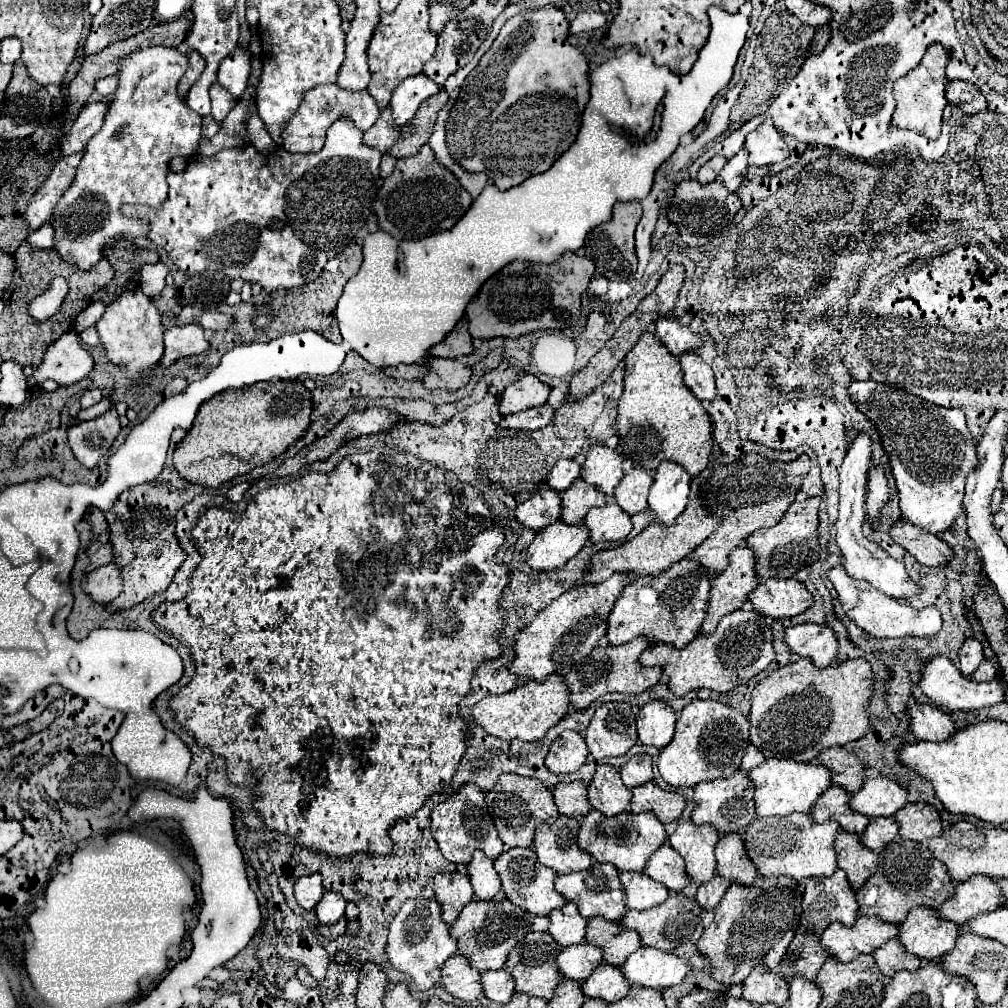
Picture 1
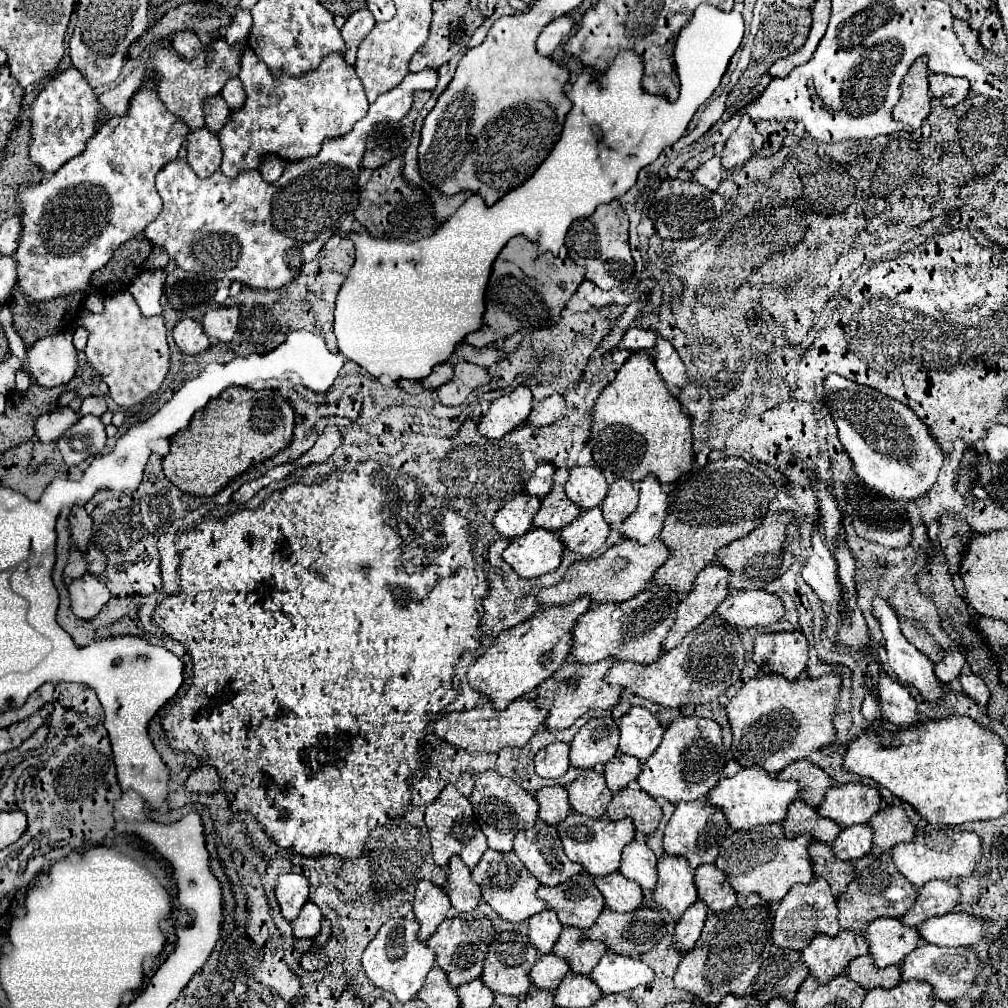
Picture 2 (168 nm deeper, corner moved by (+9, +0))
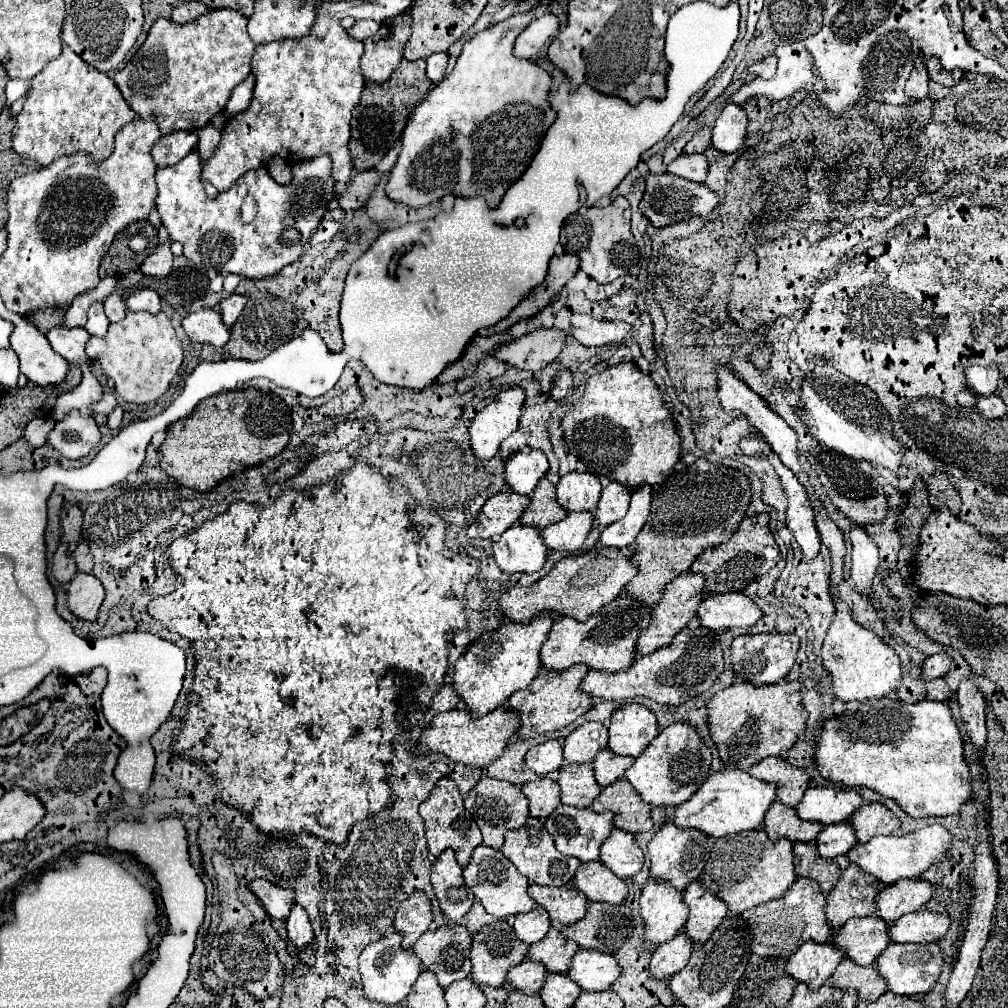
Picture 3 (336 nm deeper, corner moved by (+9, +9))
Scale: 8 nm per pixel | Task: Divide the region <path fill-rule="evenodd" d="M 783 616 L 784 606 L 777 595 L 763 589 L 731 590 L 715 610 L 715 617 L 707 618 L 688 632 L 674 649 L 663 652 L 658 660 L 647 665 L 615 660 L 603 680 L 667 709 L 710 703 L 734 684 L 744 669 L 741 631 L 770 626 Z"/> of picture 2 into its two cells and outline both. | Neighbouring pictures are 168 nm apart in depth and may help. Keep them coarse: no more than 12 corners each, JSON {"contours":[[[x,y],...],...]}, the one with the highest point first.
{"contours":[[[731,590],[715,616],[743,631],[784,616],[777,595]],[[715,616],[643,665],[603,680],[663,708],[717,699],[745,666]]]}

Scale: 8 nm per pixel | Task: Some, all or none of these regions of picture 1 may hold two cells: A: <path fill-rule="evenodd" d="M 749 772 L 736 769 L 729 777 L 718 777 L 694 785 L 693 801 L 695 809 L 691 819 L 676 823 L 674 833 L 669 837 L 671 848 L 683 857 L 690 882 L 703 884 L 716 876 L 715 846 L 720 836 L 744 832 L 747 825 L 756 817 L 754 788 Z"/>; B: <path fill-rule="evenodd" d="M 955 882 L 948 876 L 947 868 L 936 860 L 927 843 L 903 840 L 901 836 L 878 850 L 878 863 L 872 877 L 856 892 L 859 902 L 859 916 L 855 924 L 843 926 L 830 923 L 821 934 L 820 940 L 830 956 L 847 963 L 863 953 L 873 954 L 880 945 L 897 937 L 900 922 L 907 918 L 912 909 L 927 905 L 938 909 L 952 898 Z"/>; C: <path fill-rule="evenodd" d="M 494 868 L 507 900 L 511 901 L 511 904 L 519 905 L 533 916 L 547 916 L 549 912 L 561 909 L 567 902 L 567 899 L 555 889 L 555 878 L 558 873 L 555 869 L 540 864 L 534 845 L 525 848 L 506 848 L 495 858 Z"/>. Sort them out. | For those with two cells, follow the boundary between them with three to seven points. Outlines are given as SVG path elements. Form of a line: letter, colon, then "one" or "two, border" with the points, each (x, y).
A: two, border (691, 819), (693, 823), (697, 824), (709, 823), (720, 835)
B: two, border (859, 915), (873, 915), (884, 921), (894, 922), (899, 925)
C: one

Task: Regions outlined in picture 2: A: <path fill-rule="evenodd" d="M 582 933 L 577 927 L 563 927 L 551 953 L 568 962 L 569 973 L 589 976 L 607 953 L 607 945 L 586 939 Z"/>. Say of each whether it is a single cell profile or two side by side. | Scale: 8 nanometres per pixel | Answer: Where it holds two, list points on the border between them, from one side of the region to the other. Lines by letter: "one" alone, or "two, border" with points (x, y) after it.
A: one

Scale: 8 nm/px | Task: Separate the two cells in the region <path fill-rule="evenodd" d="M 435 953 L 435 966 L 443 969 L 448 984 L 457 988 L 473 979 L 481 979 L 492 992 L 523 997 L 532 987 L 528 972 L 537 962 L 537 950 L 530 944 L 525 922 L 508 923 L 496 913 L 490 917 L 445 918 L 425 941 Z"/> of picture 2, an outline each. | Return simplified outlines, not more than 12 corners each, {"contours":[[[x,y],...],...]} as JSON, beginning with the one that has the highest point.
{"contours":[[[487,918],[495,936],[482,975],[492,992],[516,998],[537,962],[525,922]],[[445,918],[425,941],[457,988],[481,977],[494,926]]]}

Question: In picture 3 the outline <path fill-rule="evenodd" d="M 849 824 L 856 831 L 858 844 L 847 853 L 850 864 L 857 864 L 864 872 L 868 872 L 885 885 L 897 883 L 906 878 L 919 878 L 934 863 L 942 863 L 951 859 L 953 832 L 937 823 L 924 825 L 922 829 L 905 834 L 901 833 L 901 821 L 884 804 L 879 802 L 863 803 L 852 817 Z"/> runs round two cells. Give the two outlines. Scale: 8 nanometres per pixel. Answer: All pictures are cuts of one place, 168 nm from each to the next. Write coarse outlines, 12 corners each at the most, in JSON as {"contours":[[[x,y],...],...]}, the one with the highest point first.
{"contours":[[[864,802],[849,824],[858,843],[897,834],[900,818],[879,802]],[[937,823],[873,836],[847,853],[885,885],[951,859],[953,832]]]}

